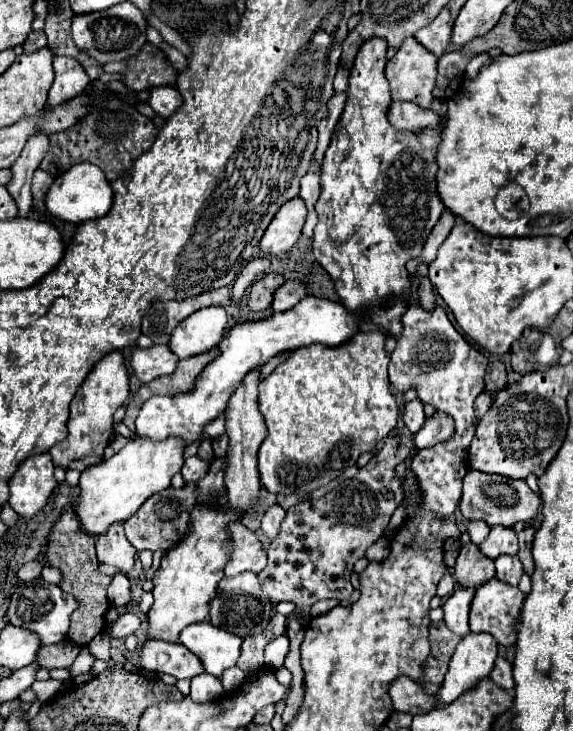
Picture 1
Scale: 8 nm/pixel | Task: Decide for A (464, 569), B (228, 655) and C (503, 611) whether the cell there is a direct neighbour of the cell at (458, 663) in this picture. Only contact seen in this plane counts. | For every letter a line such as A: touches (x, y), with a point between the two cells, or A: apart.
A: apart
B: apart
C: touches (486, 632)

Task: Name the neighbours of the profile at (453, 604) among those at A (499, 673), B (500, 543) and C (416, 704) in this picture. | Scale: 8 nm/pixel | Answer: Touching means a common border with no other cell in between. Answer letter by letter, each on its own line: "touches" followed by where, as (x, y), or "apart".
A: apart
B: apart
C: apart

